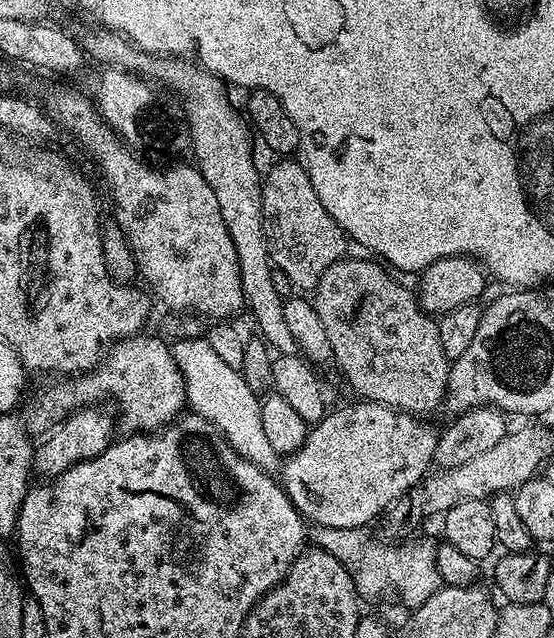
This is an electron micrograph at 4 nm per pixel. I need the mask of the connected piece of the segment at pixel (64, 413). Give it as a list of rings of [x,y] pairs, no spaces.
[[[140,334],[130,336],[111,345],[103,361],[91,371],[64,379],[56,388],[51,388],[39,400],[39,408],[47,420],[62,421],[80,408],[90,405],[98,396],[108,396],[111,400],[119,400],[119,412],[123,415],[123,424],[131,434],[150,434],[173,421],[178,420],[187,404],[187,391],[181,370],[175,361],[175,353],[170,343],[158,340],[155,336]]]

